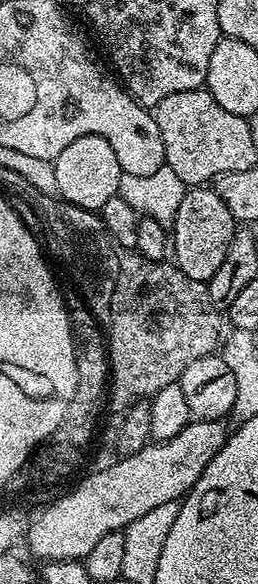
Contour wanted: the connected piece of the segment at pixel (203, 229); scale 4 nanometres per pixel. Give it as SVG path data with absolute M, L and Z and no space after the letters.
M188 188L181 199L181 207L177 207L177 215L169 226L173 264L181 271L185 271L189 279L210 281L213 275L217 275L217 267L225 263L225 251L229 251L229 243L236 228L235 216L229 211L229 207L225 207L225 199L221 199L221 195L217 195L214 188Z

